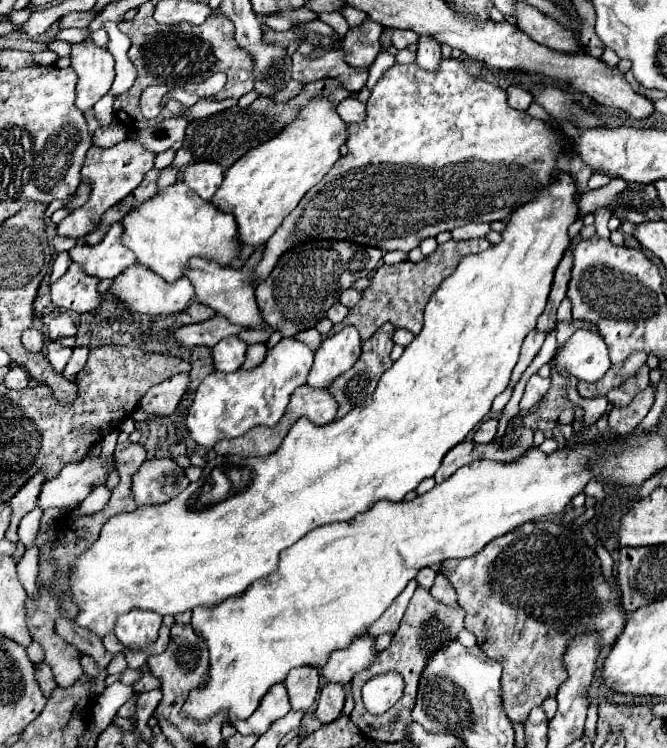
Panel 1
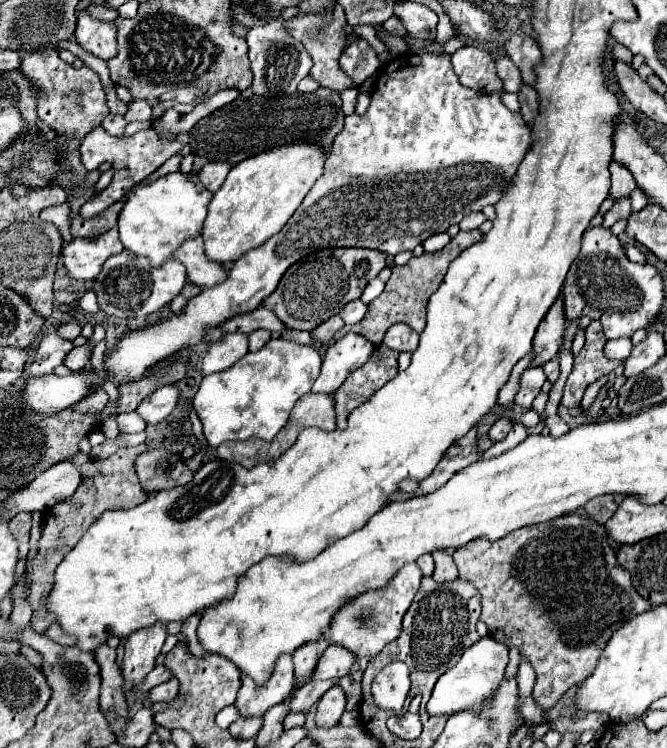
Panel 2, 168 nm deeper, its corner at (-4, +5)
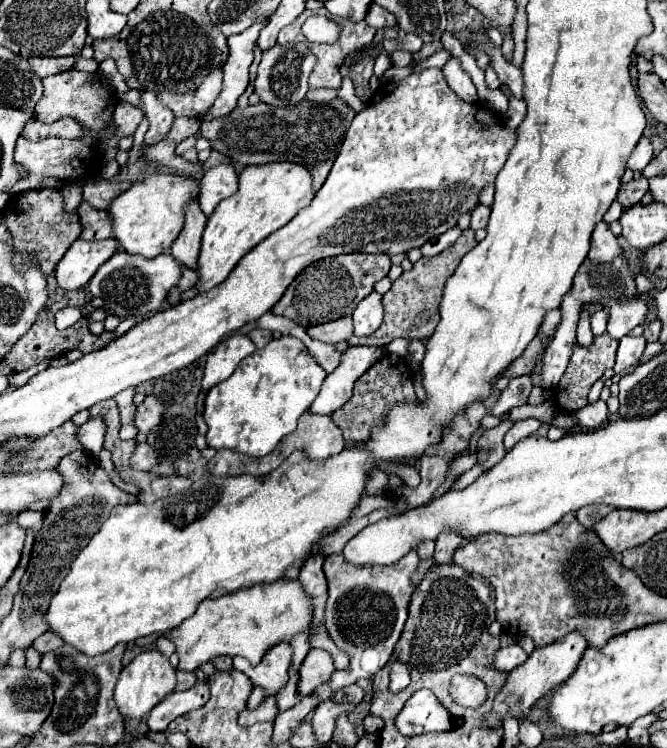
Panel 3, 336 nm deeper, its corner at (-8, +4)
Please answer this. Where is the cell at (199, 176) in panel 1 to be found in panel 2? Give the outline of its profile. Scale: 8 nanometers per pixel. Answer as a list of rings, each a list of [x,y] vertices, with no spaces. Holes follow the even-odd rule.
[[[208,162],[208,164],[202,166],[198,178],[200,178],[202,184],[214,194],[214,192],[222,186],[222,182],[224,182],[228,170],[230,170],[228,162]]]

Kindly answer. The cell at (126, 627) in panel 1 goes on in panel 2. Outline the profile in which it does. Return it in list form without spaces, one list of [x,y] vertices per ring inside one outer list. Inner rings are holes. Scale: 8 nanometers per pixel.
[[[162,622],[134,630],[124,642],[122,676],[128,678],[132,684],[142,682],[144,676],[154,668],[154,660],[160,654],[166,636],[166,624]]]

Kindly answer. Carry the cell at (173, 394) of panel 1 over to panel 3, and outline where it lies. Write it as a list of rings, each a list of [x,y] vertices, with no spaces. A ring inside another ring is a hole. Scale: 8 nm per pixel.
[[[146,395],[146,399],[136,407],[134,413],[134,425],[138,433],[146,435],[152,427],[156,427],[156,423],[160,423],[162,413],[164,413],[164,403],[154,395]]]

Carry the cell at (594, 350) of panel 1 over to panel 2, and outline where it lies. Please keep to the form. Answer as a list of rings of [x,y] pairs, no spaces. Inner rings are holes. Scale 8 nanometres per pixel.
[[[618,338],[618,340],[608,340],[604,346],[604,354],[606,358],[616,358],[616,360],[626,360],[630,356],[632,350],[632,342],[630,338]]]

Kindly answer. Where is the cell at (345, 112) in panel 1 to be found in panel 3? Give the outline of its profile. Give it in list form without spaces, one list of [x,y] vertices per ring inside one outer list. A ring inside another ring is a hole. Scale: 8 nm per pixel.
[[[344,77],[342,85],[340,85],[340,89],[338,89],[338,97],[340,97],[346,105],[350,105],[356,113],[364,109],[364,101],[360,101],[360,99],[356,97],[356,93],[354,93],[354,83],[352,83],[350,77]]]

